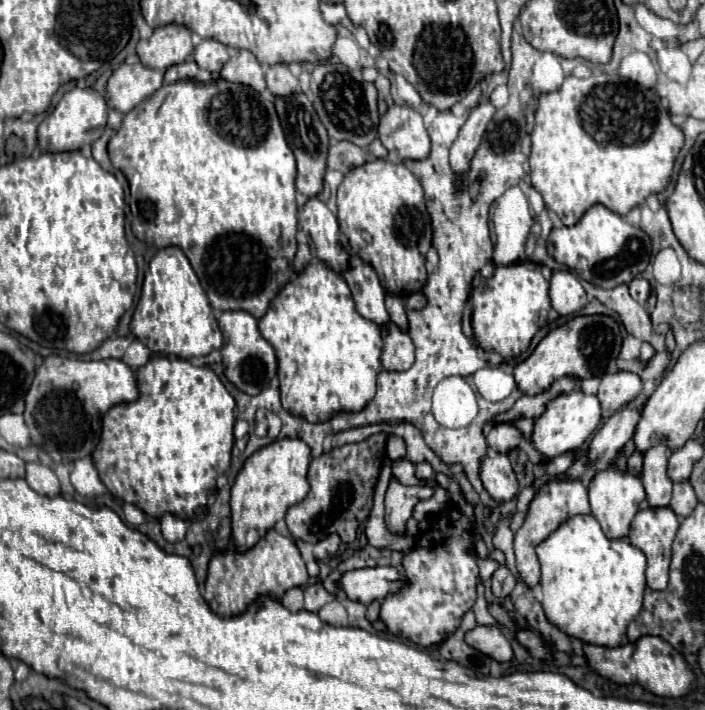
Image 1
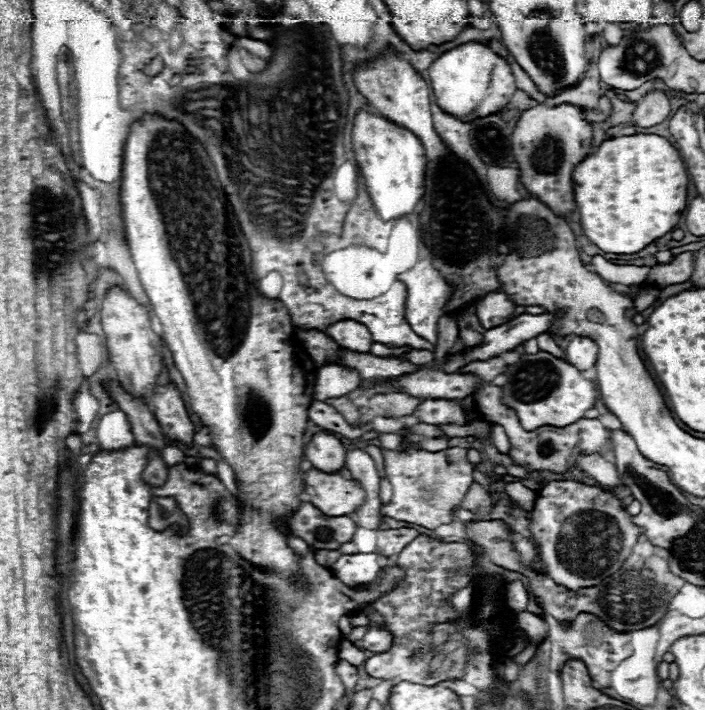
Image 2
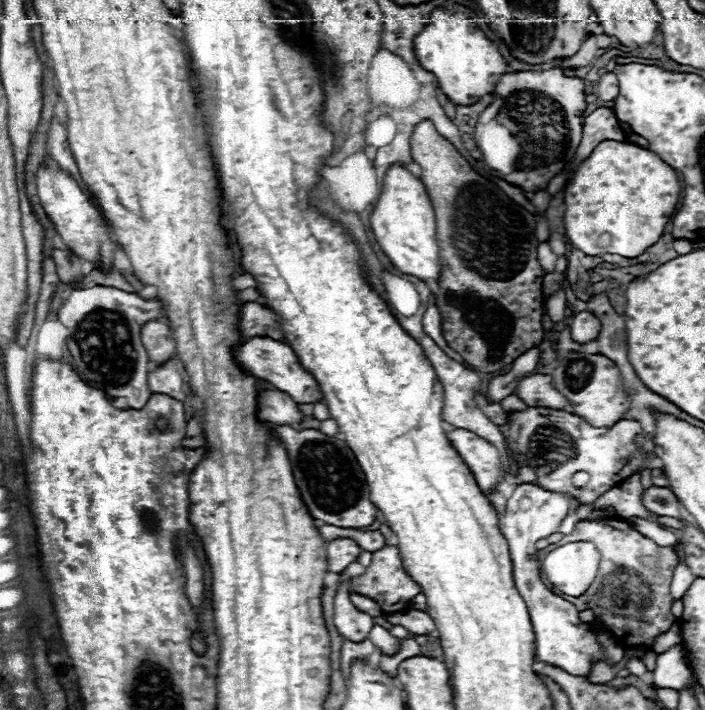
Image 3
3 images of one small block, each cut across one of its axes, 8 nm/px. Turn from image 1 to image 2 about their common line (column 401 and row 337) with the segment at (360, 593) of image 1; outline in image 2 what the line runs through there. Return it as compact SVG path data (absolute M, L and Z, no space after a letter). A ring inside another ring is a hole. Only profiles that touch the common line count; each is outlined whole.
M574 336L568 342L568 348L564 350L564 354L572 366L576 366L578 370L586 370L586 368L592 368L596 364L598 346L594 340L590 340L586 336Z

